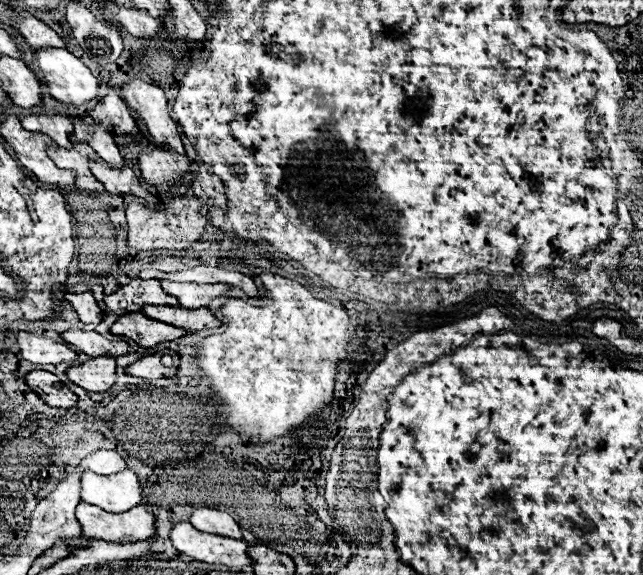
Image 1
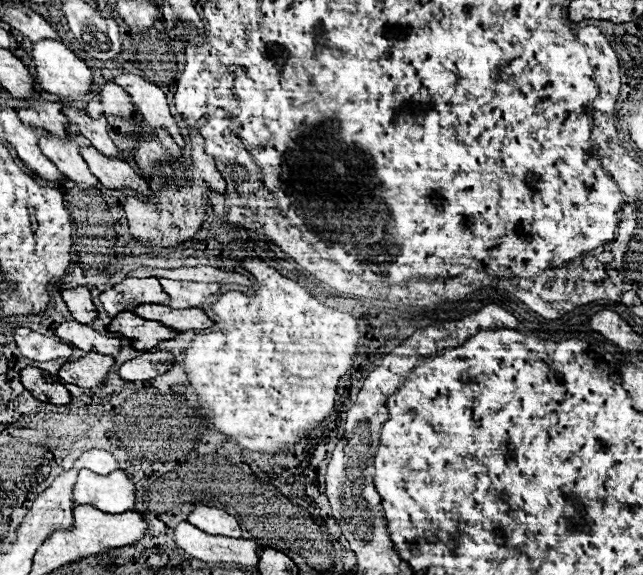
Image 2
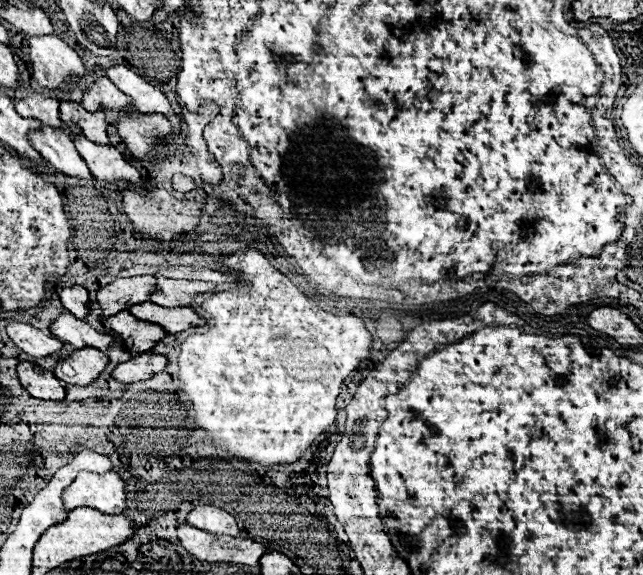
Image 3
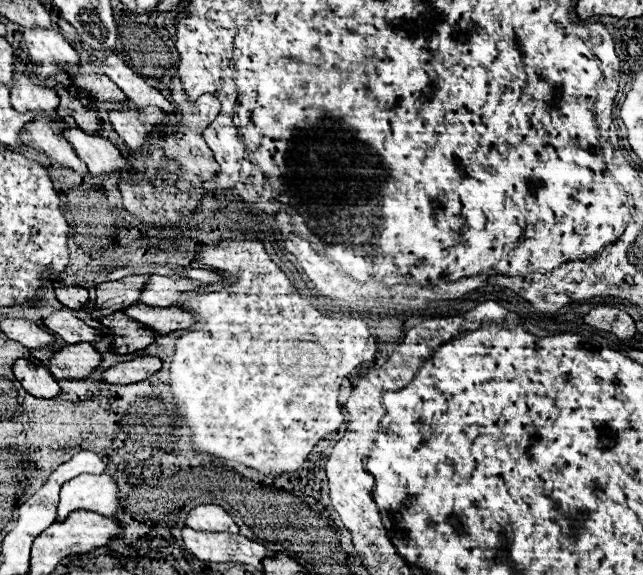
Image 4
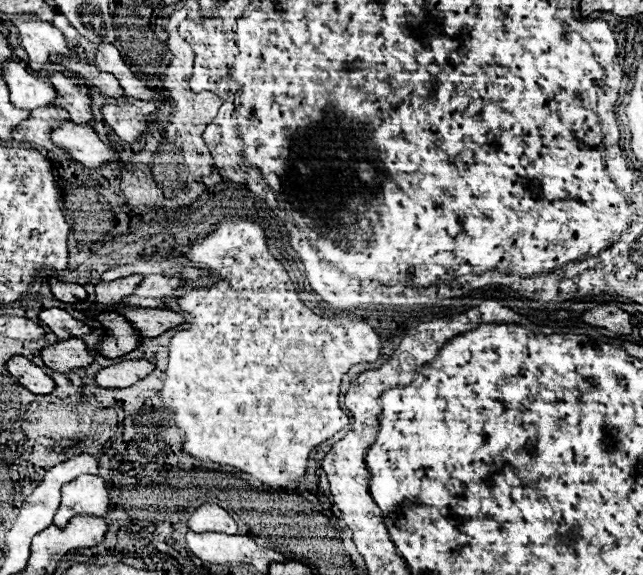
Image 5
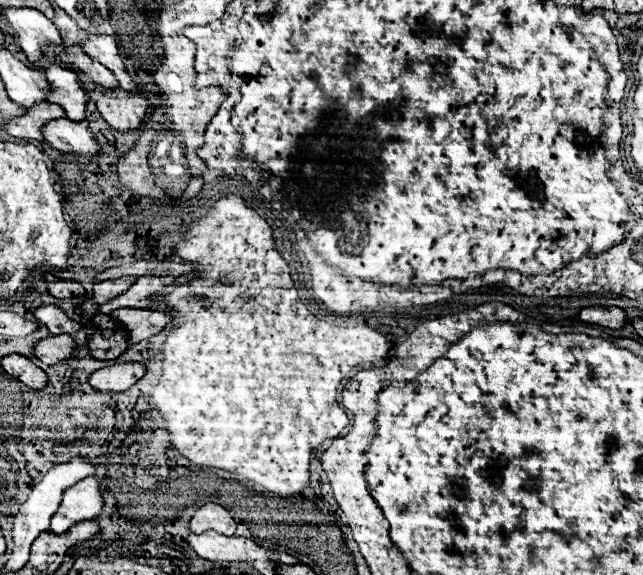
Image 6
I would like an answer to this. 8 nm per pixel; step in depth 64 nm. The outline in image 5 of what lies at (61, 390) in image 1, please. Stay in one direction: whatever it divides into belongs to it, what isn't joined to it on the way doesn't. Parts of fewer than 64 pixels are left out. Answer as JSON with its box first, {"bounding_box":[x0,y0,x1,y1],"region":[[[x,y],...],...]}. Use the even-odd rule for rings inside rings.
{"bounding_box":[6,356,54,394],"region":[[[12,356],[8,362],[6,362],[6,368],[8,372],[18,378],[18,382],[28,388],[32,394],[48,394],[52,392],[54,384],[52,384],[52,378],[48,374],[42,372],[42,368],[38,368],[36,364],[32,364],[28,358],[24,356]]]}

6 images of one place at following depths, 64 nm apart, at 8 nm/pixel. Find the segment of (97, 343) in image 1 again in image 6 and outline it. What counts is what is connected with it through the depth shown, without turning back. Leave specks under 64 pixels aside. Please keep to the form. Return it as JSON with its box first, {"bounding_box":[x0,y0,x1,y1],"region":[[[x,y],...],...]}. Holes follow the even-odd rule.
{"bounding_box":[34,306,80,334],"region":[[[40,306],[34,310],[34,316],[40,324],[44,324],[52,334],[72,334],[80,330],[80,324],[70,320],[58,306]]]}

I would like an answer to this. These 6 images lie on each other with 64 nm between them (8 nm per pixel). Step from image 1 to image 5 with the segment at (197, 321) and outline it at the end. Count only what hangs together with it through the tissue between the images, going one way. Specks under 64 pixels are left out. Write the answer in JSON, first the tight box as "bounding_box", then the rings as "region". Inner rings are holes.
{"bounding_box":[118,306,186,338],"region":[[[124,306],[124,308],[118,308],[118,312],[132,324],[132,328],[140,334],[140,338],[160,336],[166,330],[186,322],[182,314],[172,312],[168,308],[134,308],[134,306]]]}

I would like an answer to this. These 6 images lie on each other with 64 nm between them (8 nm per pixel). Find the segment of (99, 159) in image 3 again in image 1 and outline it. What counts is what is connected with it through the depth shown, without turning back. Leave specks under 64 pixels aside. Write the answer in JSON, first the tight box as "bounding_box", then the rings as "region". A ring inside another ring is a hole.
{"bounding_box":[90,160,156,204],"region":[[[90,160],[90,170],[92,174],[104,184],[104,188],[110,194],[132,194],[132,196],[140,196],[146,198],[150,204],[156,204],[156,196],[150,194],[140,180],[136,178],[136,174],[124,166],[124,168],[112,168],[102,160]]]}

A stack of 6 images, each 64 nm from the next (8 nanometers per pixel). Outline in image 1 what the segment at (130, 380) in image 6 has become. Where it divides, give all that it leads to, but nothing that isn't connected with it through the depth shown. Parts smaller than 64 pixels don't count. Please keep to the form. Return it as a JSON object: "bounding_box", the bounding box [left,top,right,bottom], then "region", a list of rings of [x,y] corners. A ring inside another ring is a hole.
{"bounding_box":[124,350,180,378],"region":[[[160,350],[126,366],[124,372],[136,378],[172,378],[178,366],[180,356],[174,350]]]}

